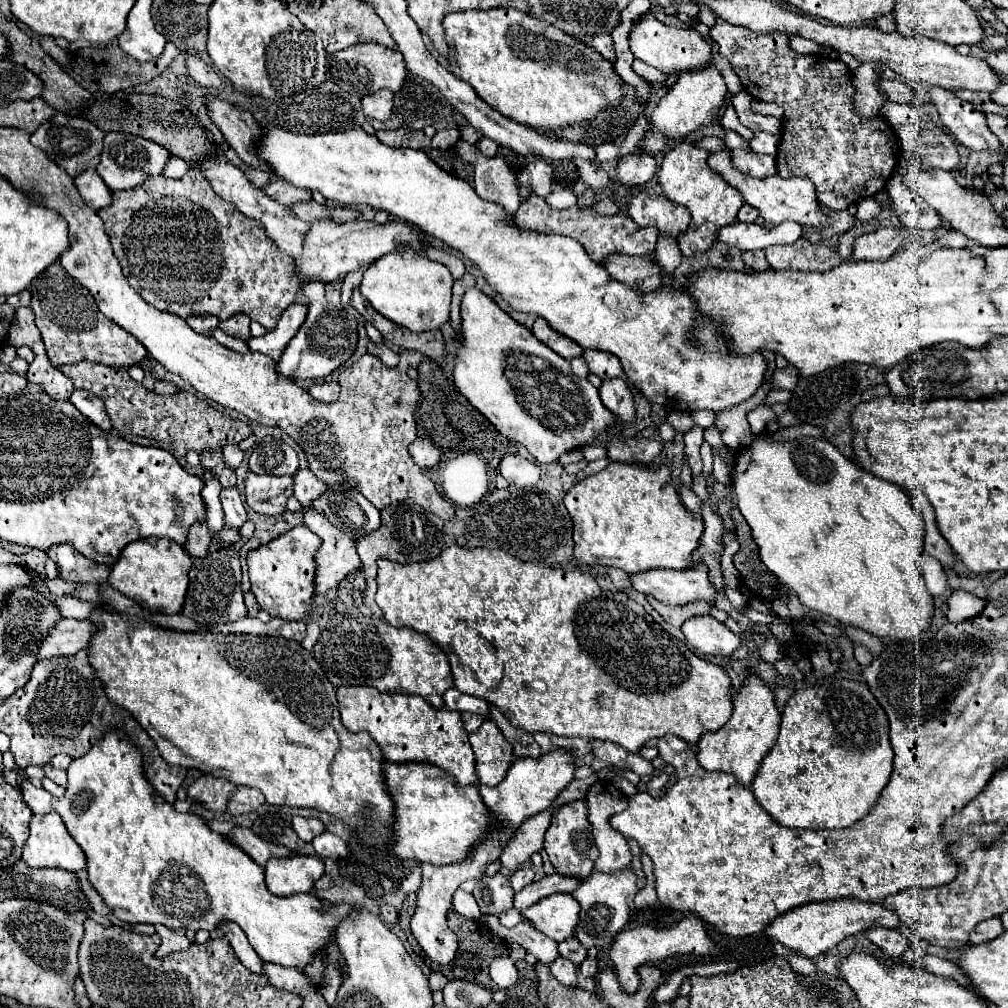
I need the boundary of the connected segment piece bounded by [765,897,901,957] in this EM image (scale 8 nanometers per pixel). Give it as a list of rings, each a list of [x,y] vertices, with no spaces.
[[[845,897],[845,899],[837,899],[837,901],[813,901],[809,905],[791,909],[783,917],[777,917],[765,929],[765,933],[771,939],[781,941],[783,945],[787,945],[807,957],[817,957],[819,953],[841,943],[845,937],[855,935],[859,931],[867,931],[877,925],[897,929],[897,927],[901,927],[901,919],[897,919],[897,913],[893,913],[891,909],[885,909],[881,903],[857,901],[855,897]]]

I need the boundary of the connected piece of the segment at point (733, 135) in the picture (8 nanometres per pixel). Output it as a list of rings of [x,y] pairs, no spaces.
[[[726,129],[725,145],[727,149],[737,149],[737,147],[743,147],[743,149],[749,149],[749,145],[745,143],[745,139],[739,135],[739,133]]]

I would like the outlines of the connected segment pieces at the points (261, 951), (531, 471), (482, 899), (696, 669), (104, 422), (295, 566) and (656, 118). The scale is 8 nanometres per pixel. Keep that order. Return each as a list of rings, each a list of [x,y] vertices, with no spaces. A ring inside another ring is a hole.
[[[105,733],[105,737],[101,737],[101,741],[97,741],[97,745],[93,745],[93,749],[89,753],[85,753],[83,757],[77,757],[77,759],[71,761],[71,765],[67,769],[67,779],[69,779],[67,791],[57,801],[45,801],[45,797],[35,795],[35,789],[29,791],[29,781],[23,781],[23,785],[21,785],[23,799],[29,805],[29,809],[33,809],[37,813],[59,813],[61,815],[67,831],[71,833],[71,837],[79,843],[79,847],[87,855],[87,871],[89,871],[91,885],[101,893],[105,903],[113,909],[115,917],[125,921],[125,923],[149,923],[149,925],[157,925],[159,923],[159,925],[165,925],[165,927],[169,927],[173,931],[177,931],[177,929],[213,931],[221,921],[235,921],[245,931],[249,943],[253,945],[253,949],[257,951],[257,955],[263,961],[277,963],[277,965],[283,965],[283,967],[303,969],[313,959],[313,953],[317,949],[325,947],[325,943],[333,937],[333,931],[339,925],[339,921],[351,909],[349,903],[339,903],[331,911],[323,911],[319,899],[315,895],[309,895],[309,893],[307,895],[289,895],[289,897],[277,897],[277,895],[269,893],[269,889],[265,887],[265,879],[263,879],[263,867],[257,865],[243,849],[237,849],[237,845],[233,845],[225,835],[215,833],[207,825],[207,821],[203,817],[193,815],[193,813],[177,813],[171,803],[161,801],[161,797],[157,797],[157,793],[153,793],[153,787],[149,785],[149,781],[145,781],[145,773],[141,773],[141,751],[133,749],[133,741],[129,741],[129,737],[125,737],[125,733]]]
[[[505,455],[499,465],[499,471],[510,484],[522,488],[526,486],[522,481],[528,481],[529,485],[535,485],[539,479],[539,465],[535,465],[520,455]],[[524,471],[527,472],[526,475],[523,473]]]
[[[495,873],[493,877],[483,875],[477,881],[473,895],[479,903],[481,913],[499,915],[499,913],[505,913],[505,911],[513,909],[515,891],[509,885],[509,877],[505,877],[501,873]]]
[[[451,545],[441,551],[433,561],[413,563],[413,565],[397,565],[395,561],[383,559],[377,563],[377,595],[375,601],[383,609],[383,619],[395,627],[411,627],[419,633],[427,633],[437,645],[441,645],[449,657],[455,687],[463,693],[485,697],[491,705],[497,705],[505,717],[511,721],[513,727],[519,727],[527,733],[553,733],[565,737],[585,737],[585,739],[599,739],[611,741],[627,751],[639,751],[649,739],[661,739],[667,733],[673,733],[685,739],[689,745],[695,745],[705,731],[717,731],[725,725],[731,717],[731,679],[727,671],[719,665],[713,665],[701,657],[697,657],[683,641],[665,633],[647,613],[645,609],[635,603],[625,591],[603,591],[597,581],[581,573],[577,567],[545,567],[539,563],[525,563],[501,549],[465,549],[459,545]]]
[[[75,391],[69,399],[89,421],[93,421],[99,429],[103,431],[109,431],[111,429],[111,421],[105,413],[105,405],[99,397],[95,397],[93,393],[89,391]]]
[[[299,525],[283,533],[281,537],[273,539],[271,543],[255,551],[249,551],[247,565],[251,591],[255,593],[259,607],[265,609],[271,617],[281,617],[285,621],[301,621],[309,613],[315,593],[317,545],[321,545],[321,539],[307,527]]]
[[[705,67],[699,71],[683,73],[673,85],[673,89],[669,89],[667,95],[653,109],[649,129],[639,145],[639,151],[643,153],[667,151],[673,143],[697,131],[699,127],[711,125],[719,115],[719,107],[723,105],[725,93],[727,93],[727,85],[715,67]]]

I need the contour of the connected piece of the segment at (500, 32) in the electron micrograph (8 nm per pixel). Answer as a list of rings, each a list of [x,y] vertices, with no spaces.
[[[497,7],[487,11],[457,11],[443,19],[443,27],[447,41],[451,41],[451,73],[467,81],[487,105],[509,119],[537,129],[555,130],[591,121],[601,109],[609,109],[609,105],[621,101],[621,85],[625,85],[625,81],[605,57],[593,53],[589,45],[581,45],[577,37],[519,9]]]

